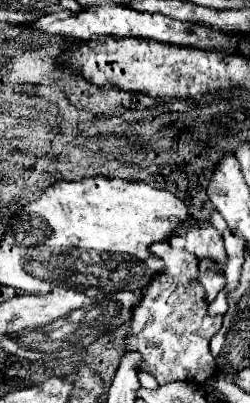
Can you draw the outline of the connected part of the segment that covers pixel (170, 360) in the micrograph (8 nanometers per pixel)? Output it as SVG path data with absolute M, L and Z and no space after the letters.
M166 241L154 243L148 251L164 261L164 271L148 283L140 303L132 307L124 349L140 353L142 371L152 373L160 385L170 381L204 385L216 375L216 361L208 343L210 337L220 331L222 317L210 317L206 311L208 301L204 299L204 287L200 287L198 281L198 259L184 249L172 249Z

